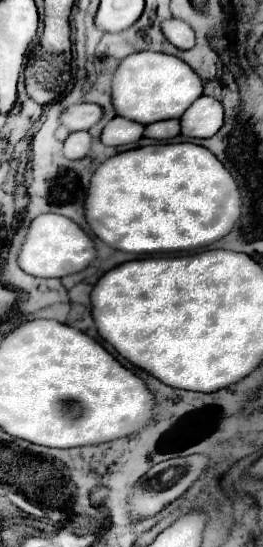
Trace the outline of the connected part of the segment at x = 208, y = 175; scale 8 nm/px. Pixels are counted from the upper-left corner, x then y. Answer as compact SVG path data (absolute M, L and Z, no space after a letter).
M155 143L117 153L93 173L85 199L91 231L109 247L137 255L207 247L225 237L239 217L237 183L209 149L195 143Z

